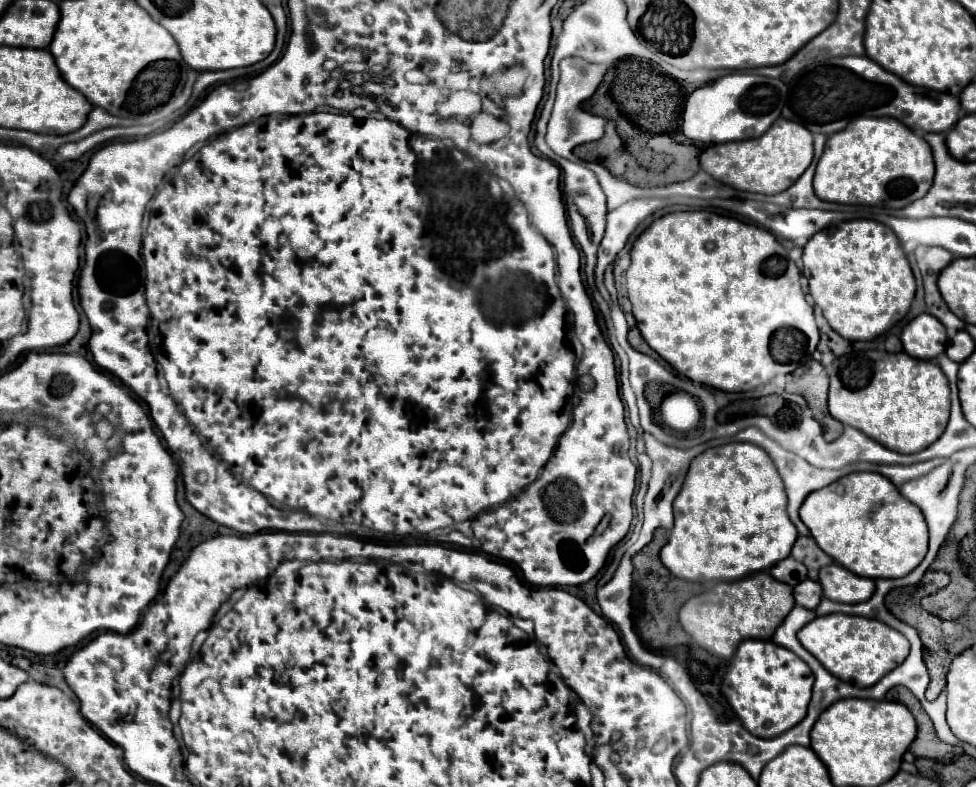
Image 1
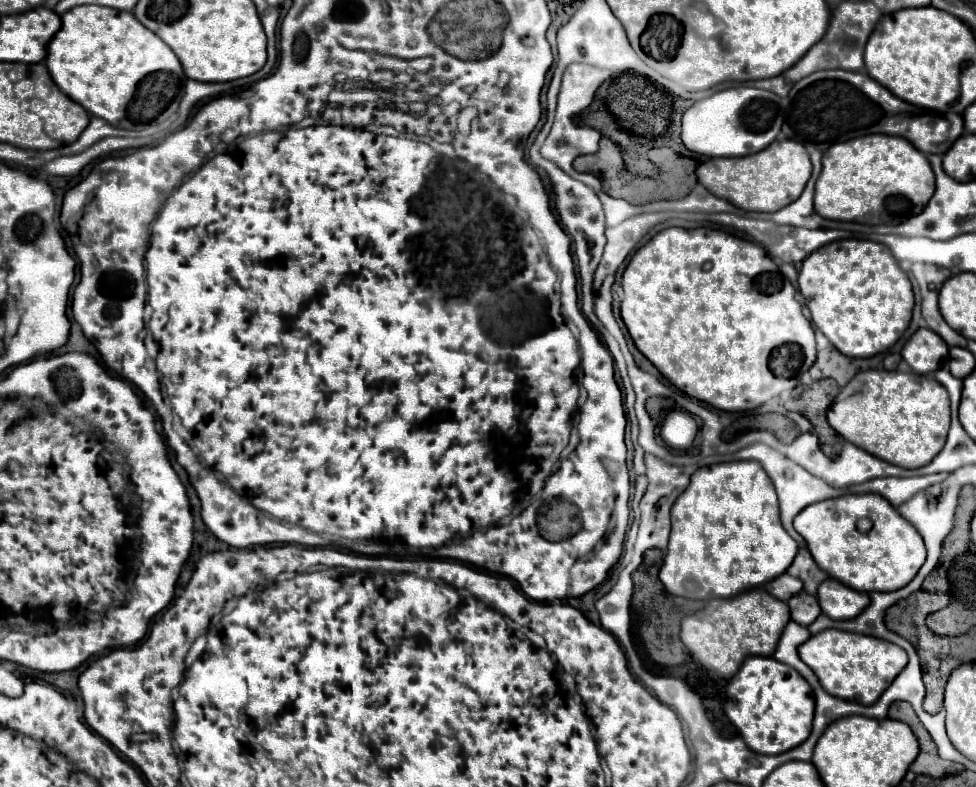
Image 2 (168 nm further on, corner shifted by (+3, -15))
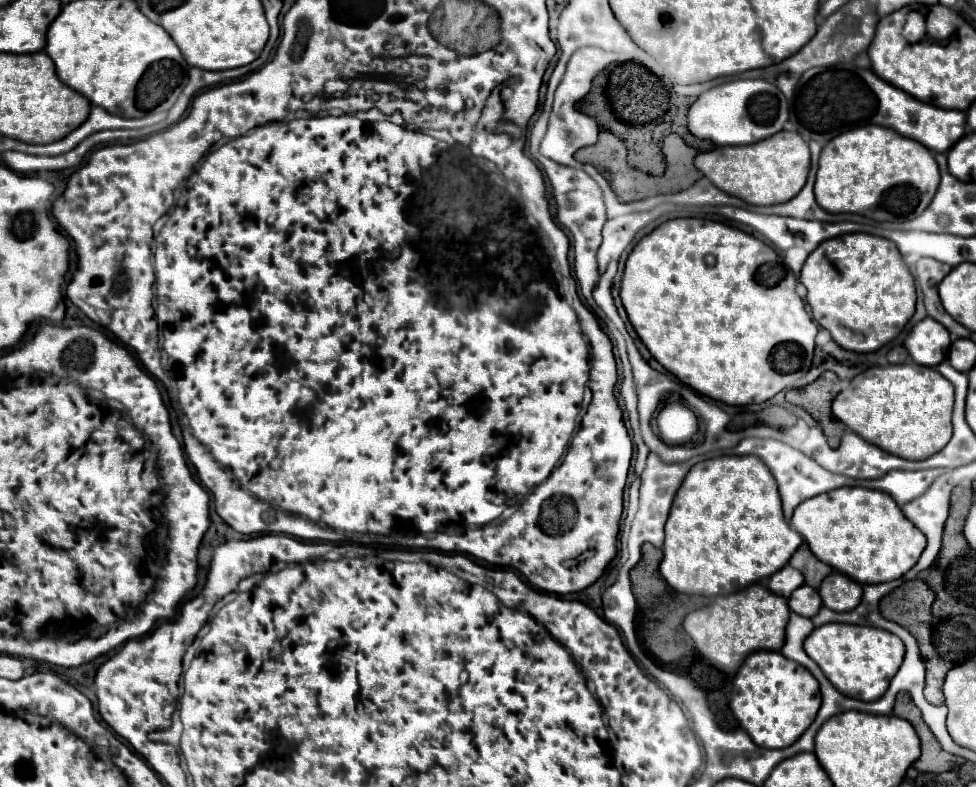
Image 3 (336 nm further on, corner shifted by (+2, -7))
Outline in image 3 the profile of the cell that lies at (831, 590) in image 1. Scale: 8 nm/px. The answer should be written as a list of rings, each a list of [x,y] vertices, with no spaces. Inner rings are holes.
[[[831,572],[823,580],[819,594],[821,594],[823,606],[831,608],[833,612],[849,612],[861,602],[863,588],[859,582],[851,580],[849,576],[841,572]]]

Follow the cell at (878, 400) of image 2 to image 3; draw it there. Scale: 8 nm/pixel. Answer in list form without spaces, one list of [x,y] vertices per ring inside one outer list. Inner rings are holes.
[[[913,362],[871,366],[833,400],[833,414],[843,424],[869,444],[907,460],[929,458],[951,440],[951,410],[953,384],[935,368]]]

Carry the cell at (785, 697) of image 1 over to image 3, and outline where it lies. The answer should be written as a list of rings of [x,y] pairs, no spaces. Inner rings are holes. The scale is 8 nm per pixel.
[[[759,650],[747,656],[737,672],[731,696],[731,710],[751,740],[761,748],[791,746],[815,720],[821,706],[819,684],[801,664],[785,658],[781,652]]]

